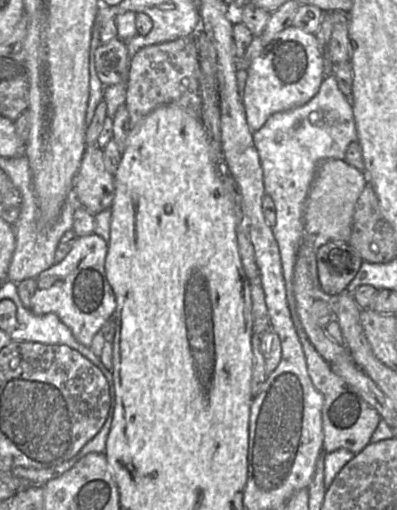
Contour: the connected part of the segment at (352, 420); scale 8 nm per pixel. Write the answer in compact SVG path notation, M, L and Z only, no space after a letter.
M298 334L301 342L309 376L315 388L323 395L322 407L323 450L325 453L340 448L351 451L354 455L361 452L369 443L381 419L379 413L371 407L354 389L331 370L331 365L316 351L309 338Z

